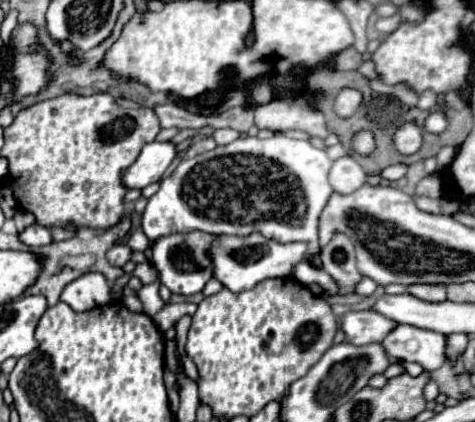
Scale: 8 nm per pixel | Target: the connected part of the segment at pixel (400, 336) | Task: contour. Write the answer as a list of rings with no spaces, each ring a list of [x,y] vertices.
[[[397,325],[383,339],[383,347],[391,355],[391,359],[413,361],[423,365],[427,371],[433,371],[447,361],[445,335],[413,325]]]

